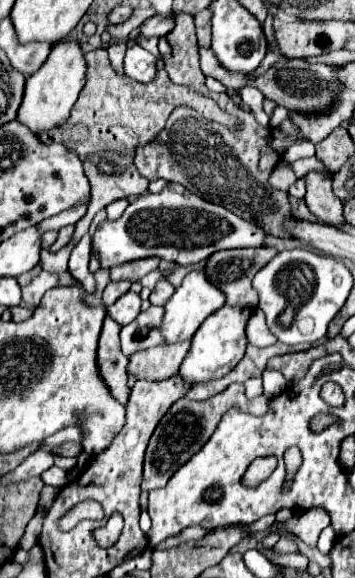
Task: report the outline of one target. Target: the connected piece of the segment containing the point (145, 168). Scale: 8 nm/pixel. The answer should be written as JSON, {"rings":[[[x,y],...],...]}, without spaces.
{"rings":[[[210,93],[211,97],[220,105],[220,109],[228,111],[230,115],[238,117],[242,121],[242,131],[230,131],[224,125],[218,125],[214,121],[208,121],[208,131],[170,131],[172,126],[180,119],[194,117],[200,119],[200,115],[185,106],[176,107],[168,118],[165,128],[156,135],[156,139],[148,145],[136,147],[134,165],[148,181],[154,179],[166,179],[176,181],[184,185],[194,195],[200,195],[208,199],[210,203],[222,205],[236,213],[238,217],[256,223],[260,229],[264,229],[266,235],[274,237],[292,237],[284,221],[292,215],[290,213],[290,201],[288,193],[274,189],[268,183],[270,173],[282,159],[286,147],[290,145],[290,139],[284,131],[278,127],[262,127],[250,111],[244,111],[238,107],[227,93]]]}

